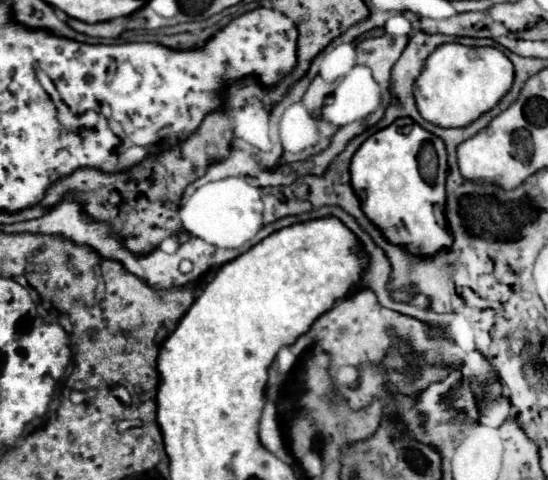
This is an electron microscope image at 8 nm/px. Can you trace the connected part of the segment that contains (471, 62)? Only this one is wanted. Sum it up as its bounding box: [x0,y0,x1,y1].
[416,44,514,128]

